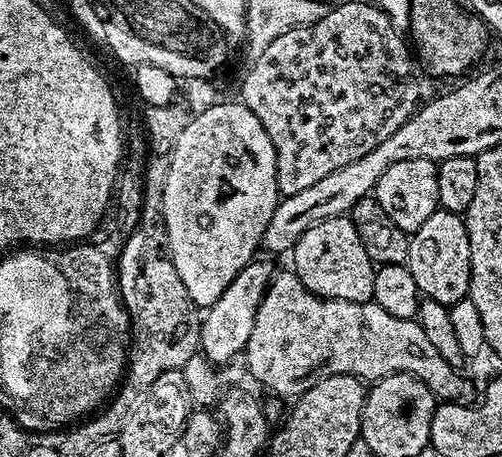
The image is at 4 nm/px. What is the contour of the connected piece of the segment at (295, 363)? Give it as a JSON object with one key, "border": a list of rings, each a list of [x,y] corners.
{"border":[[[279,270],[270,281],[270,287],[256,309],[256,319],[252,321],[252,335],[244,352],[246,367],[250,375],[266,391],[274,395],[283,395],[287,401],[303,395],[316,381],[333,375],[354,375],[363,381],[377,381],[389,375],[411,375],[426,386],[435,400],[457,401],[462,405],[469,404],[474,395],[474,387],[460,375],[458,369],[436,353],[432,341],[424,329],[414,319],[392,317],[384,313],[380,305],[369,303],[352,303],[339,299],[322,299],[306,290],[293,270]]]}

